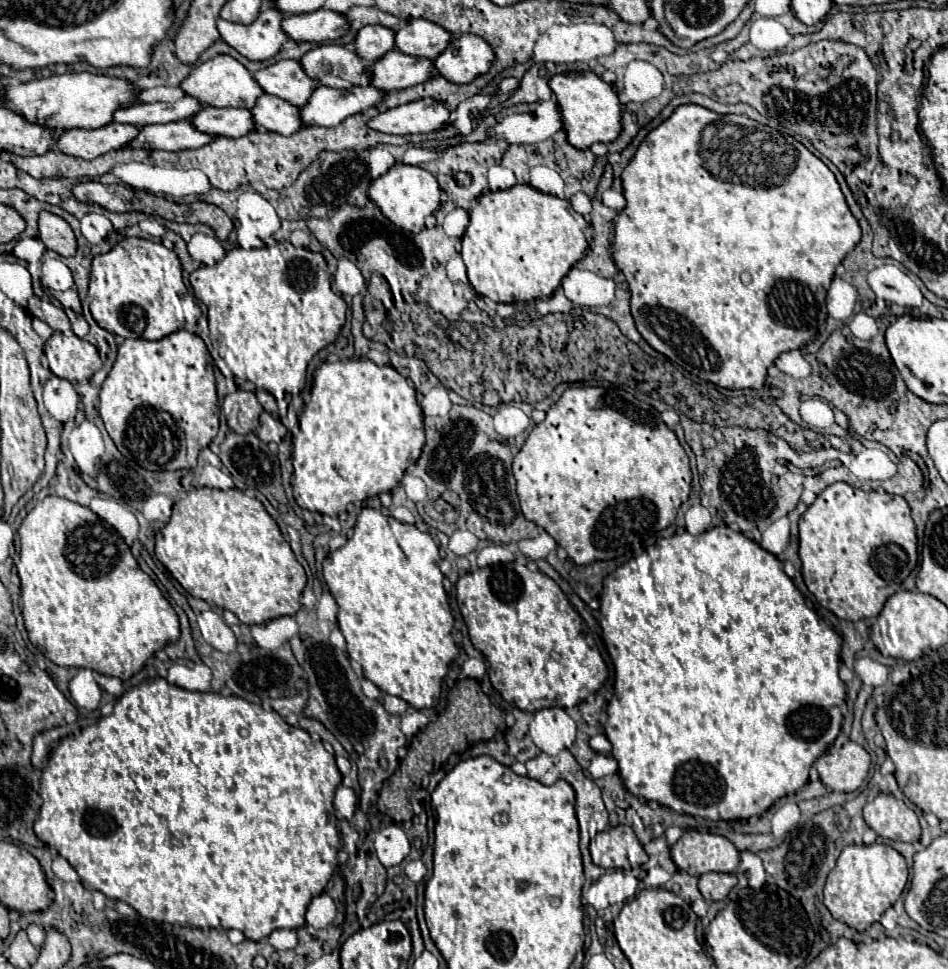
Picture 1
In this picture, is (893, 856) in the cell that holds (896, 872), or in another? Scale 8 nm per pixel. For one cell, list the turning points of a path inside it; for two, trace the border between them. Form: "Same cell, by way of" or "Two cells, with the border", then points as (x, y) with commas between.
Same cell, by way of (893, 864)

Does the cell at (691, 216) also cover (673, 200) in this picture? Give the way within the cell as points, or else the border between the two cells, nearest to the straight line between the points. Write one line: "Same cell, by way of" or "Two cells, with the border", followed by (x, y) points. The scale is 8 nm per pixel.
Same cell, by way of (685, 212)

